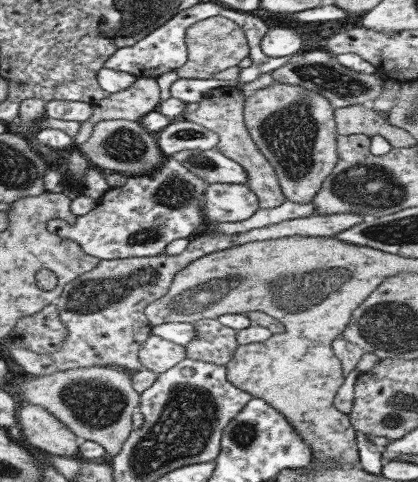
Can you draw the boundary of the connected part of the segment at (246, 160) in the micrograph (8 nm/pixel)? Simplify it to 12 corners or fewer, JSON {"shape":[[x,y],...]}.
{"shape":[[235,86],[211,89],[182,119],[220,136],[260,208],[286,201],[271,163],[252,141]]}

